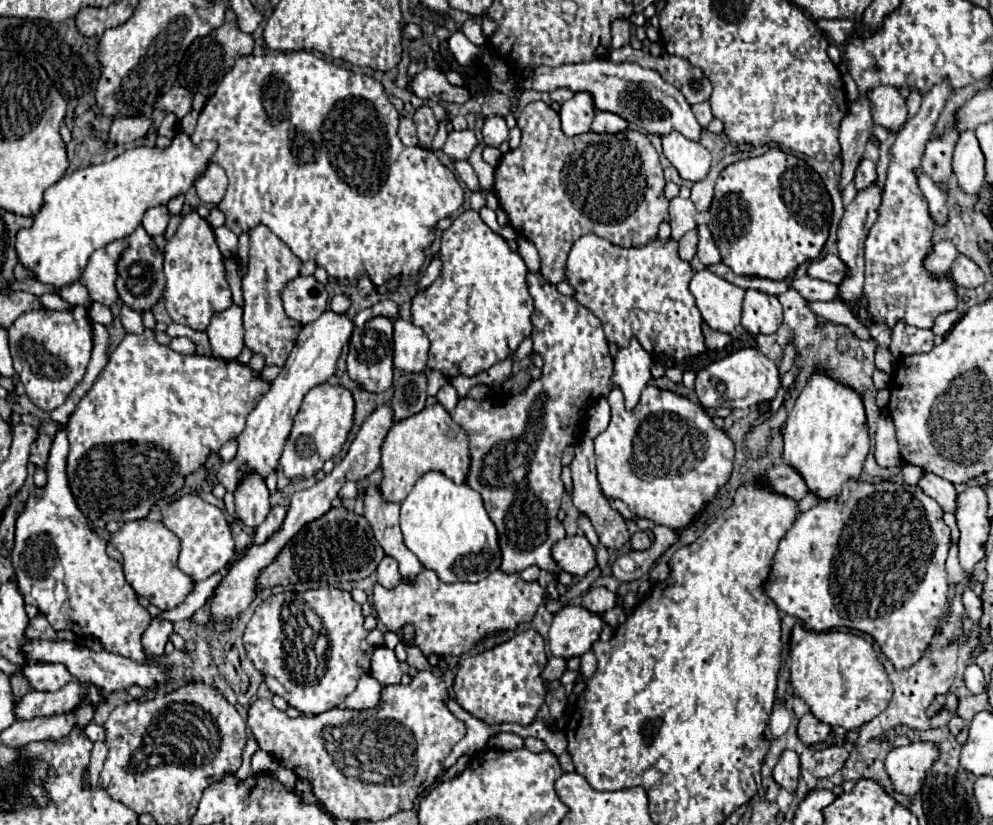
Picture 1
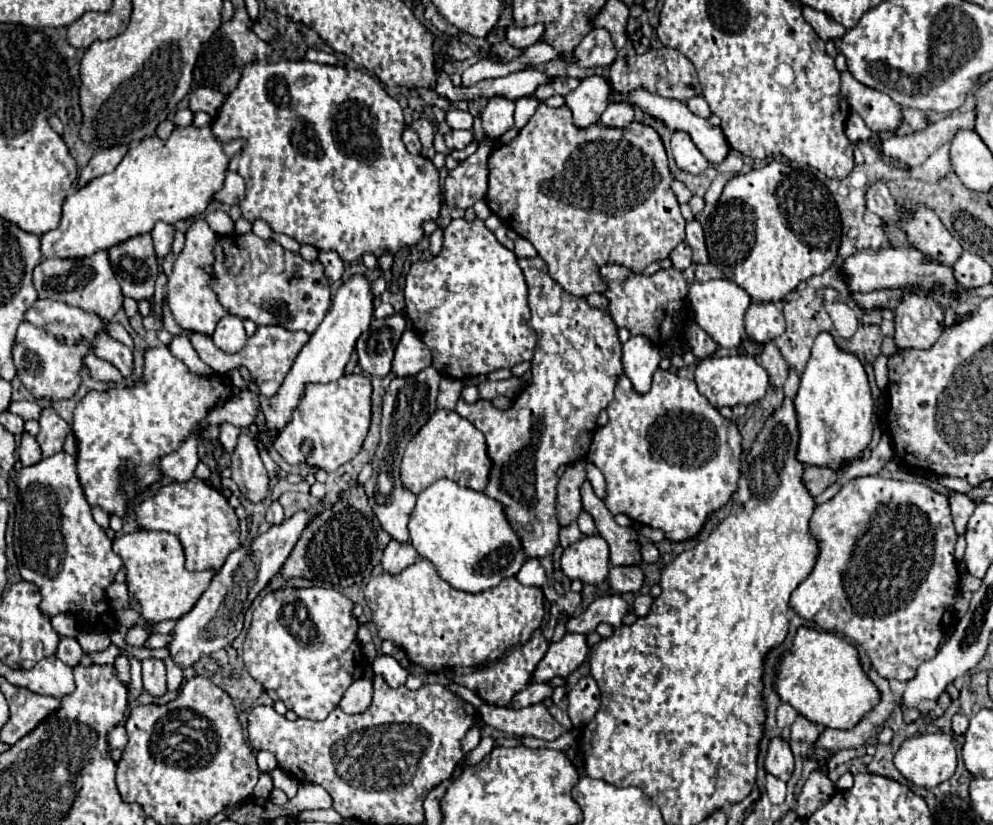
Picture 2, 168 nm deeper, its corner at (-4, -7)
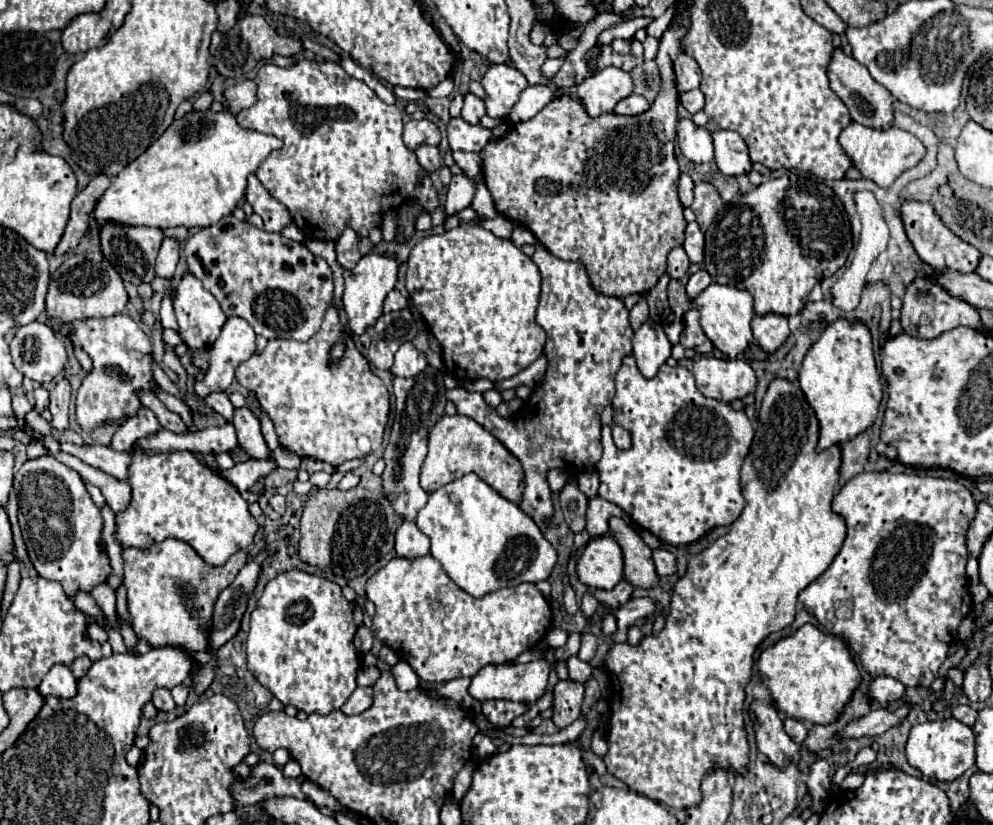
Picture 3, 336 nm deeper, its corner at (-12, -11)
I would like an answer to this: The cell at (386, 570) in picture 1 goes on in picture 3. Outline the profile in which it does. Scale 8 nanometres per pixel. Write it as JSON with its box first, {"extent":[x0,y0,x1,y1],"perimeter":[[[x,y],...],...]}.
{"extent":[396,521,430,557],"perimeter":[[[404,521],[396,531],[396,553],[404,557],[422,557],[430,553],[430,539],[414,521]]]}

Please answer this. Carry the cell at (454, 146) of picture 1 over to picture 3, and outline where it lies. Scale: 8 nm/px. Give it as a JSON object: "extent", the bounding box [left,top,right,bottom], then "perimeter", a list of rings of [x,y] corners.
{"extent":[448,117,492,151],"perimeter":[[[452,117],[448,123],[448,141],[450,147],[456,151],[482,151],[484,145],[490,141],[492,131],[482,125],[470,125],[462,117]]]}

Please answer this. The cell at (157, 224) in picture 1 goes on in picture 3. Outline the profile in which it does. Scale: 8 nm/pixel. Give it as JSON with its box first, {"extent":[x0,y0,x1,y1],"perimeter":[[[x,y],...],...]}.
{"extent":[154,237,180,279],"perimeter":[[[168,237],[162,241],[162,247],[158,251],[156,265],[154,265],[156,277],[172,279],[172,275],[176,271],[176,263],[178,263],[178,245],[180,245],[178,241],[168,239]]]}

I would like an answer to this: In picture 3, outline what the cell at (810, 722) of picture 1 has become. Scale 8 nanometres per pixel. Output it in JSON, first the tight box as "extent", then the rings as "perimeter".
{"extent":[782,717,808,743],"perimeter":[[[782,717],[782,723],[784,723],[784,731],[790,735],[792,741],[796,741],[796,743],[804,743],[808,729],[806,729],[806,725],[804,725],[802,721],[798,721],[798,719],[790,719],[790,717],[788,717],[788,719]]]}

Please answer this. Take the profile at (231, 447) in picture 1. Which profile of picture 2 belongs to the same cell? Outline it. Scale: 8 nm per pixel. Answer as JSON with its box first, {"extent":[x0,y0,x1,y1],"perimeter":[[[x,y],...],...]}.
{"extent":[220,423,242,453],"perimeter":[[[222,423],[220,427],[222,427],[222,431],[220,431],[220,443],[224,445],[224,449],[228,453],[234,453],[236,443],[238,443],[238,437],[242,435],[242,431],[238,427],[230,425],[230,423]]]}

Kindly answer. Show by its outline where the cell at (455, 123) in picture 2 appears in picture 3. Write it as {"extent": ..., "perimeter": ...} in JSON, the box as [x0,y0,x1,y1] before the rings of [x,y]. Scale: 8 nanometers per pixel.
{"extent":[462,93,486,123],"perimeter":[[[474,93],[464,95],[464,107],[462,107],[462,119],[468,123],[478,123],[486,115],[484,101],[476,97]]]}

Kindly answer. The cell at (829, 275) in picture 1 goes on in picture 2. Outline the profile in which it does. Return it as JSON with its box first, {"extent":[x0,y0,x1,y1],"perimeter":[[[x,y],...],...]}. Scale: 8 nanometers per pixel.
{"extent":[840,247,958,291],"perimeter":[[[888,247],[882,251],[858,251],[842,261],[840,273],[846,277],[850,291],[874,291],[874,289],[892,289],[892,287],[908,287],[908,283],[920,283],[920,279],[936,279],[936,283],[944,283],[946,291],[958,287],[952,269],[942,263],[924,263],[924,255],[918,249],[900,249]]]}

